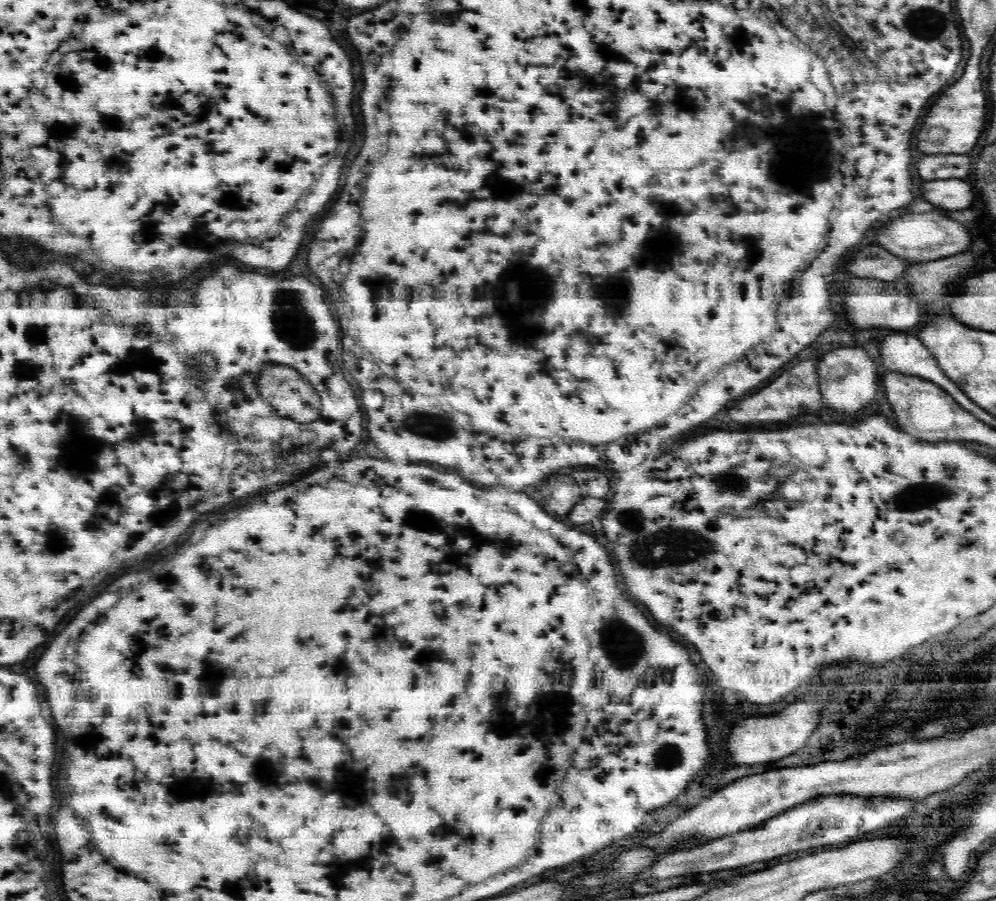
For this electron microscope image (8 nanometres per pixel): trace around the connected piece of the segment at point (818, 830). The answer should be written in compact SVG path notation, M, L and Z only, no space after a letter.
M852 793L812 797L798 806L786 810L784 814L766 820L758 828L728 834L728 836L709 842L704 847L695 850L666 854L656 860L652 869L643 871L636 881L664 880L672 878L672 876L684 876L690 872L712 872L712 870L724 870L724 868L738 868L738 866L746 866L746 864L752 864L758 860L776 858L780 854L808 850L814 846L854 842L855 839L870 835L870 832L874 832L874 830L884 829L886 824L890 824L896 818L902 818L904 814L912 812L912 808L915 807L914 804L860 804L860 800L856 800L856 795L852 795Z

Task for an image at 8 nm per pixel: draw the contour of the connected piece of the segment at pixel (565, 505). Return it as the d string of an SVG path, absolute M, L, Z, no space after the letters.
M552 482L540 488L540 494L544 496L546 508L558 514L568 514L574 504L582 500L580 488L574 482Z

